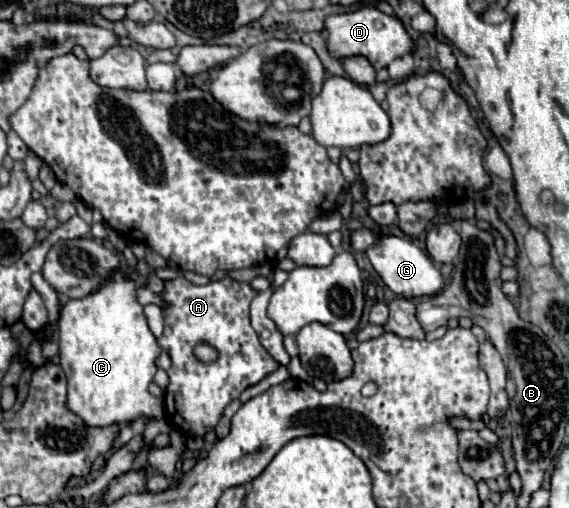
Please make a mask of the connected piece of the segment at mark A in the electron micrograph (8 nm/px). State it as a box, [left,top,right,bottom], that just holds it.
[158,276,278,436]

